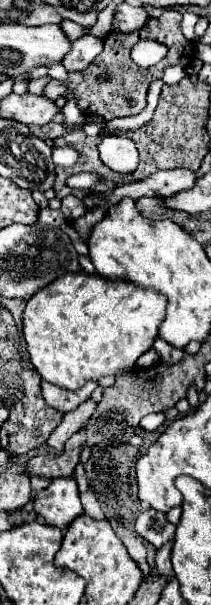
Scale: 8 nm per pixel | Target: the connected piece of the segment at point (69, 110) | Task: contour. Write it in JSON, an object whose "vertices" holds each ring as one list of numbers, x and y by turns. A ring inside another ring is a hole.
{"vertices":[[72,93,66,95,66,105,64,105,62,113,64,113,64,127,70,127,70,131,72,131,72,127,82,127,84,125,84,115,80,113]]}

